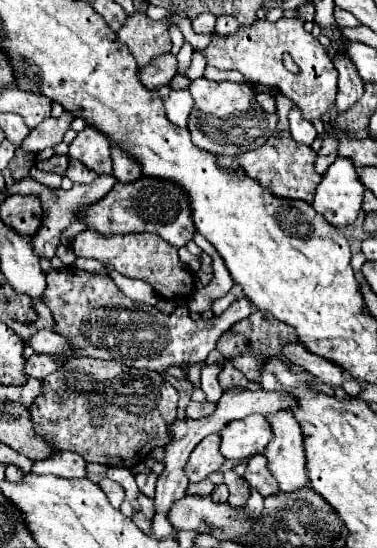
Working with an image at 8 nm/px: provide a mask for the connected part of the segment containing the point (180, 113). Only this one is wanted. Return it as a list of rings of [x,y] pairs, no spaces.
[[[180,89],[180,91],[172,91],[170,97],[164,101],[166,107],[166,117],[178,125],[178,127],[186,127],[188,125],[188,117],[194,109],[194,99],[190,95],[188,89]]]

